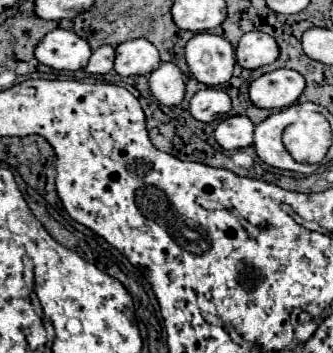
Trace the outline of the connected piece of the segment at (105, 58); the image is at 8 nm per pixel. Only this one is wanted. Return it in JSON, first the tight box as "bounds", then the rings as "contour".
{"bounds":[85,46,115,74],"contour":[[[99,46],[97,50],[93,50],[93,56],[85,70],[91,74],[107,74],[113,70],[113,62],[115,62],[115,46]]]}

